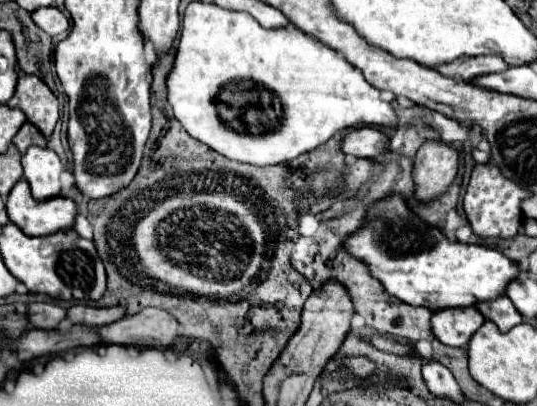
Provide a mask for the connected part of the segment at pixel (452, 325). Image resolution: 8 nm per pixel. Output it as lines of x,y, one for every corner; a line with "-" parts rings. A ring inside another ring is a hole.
475,306
467,308
445,308
433,314
431,318
433,334
445,346
465,348
475,330
485,322
483,314

